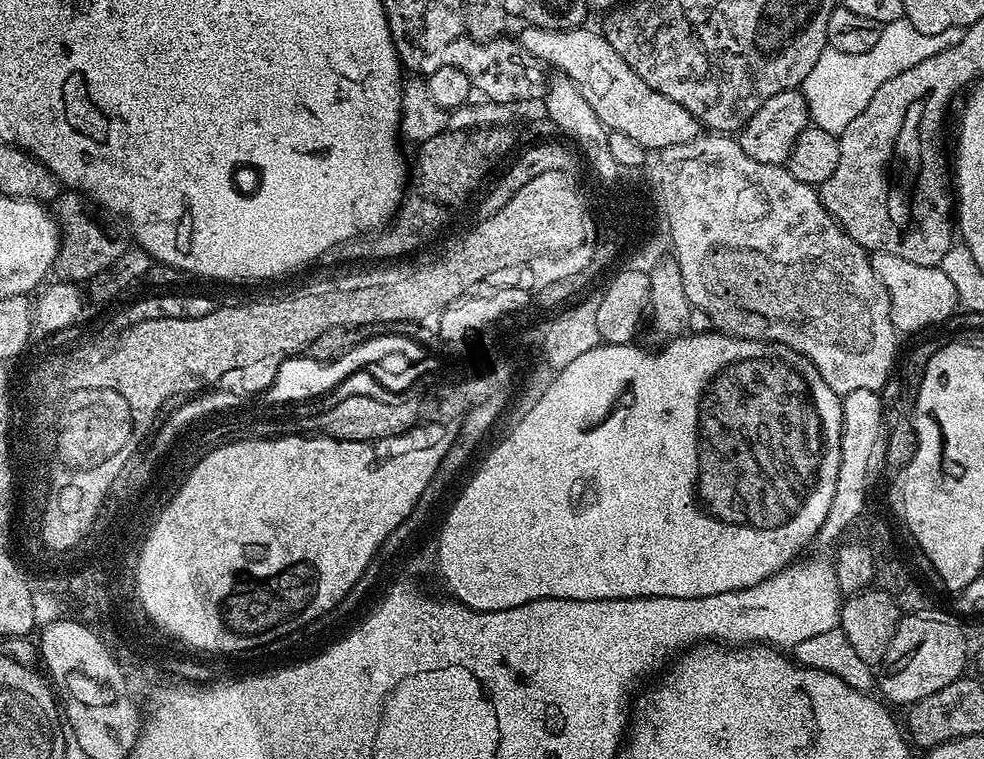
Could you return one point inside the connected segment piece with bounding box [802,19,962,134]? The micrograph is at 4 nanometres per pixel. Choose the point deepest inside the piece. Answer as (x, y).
(840, 86)

